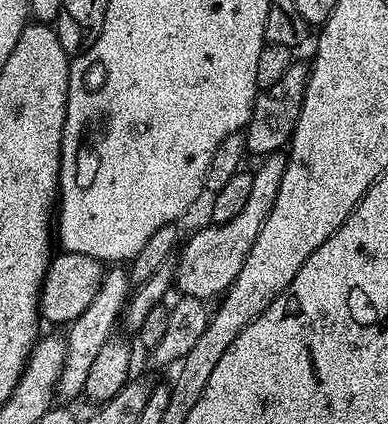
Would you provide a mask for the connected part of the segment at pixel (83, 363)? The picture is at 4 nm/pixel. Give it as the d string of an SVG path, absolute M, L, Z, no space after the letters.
M114 265L114 267L103 274L100 281L100 289L96 289L96 297L92 297L92 303L88 305L88 309L84 309L84 313L80 313L80 317L76 317L73 323L69 324L67 335L64 335L66 345L66 356L64 357L64 365L60 369L60 377L58 378L57 394L62 395L66 399L74 399L77 395L81 396L86 390L86 382L88 381L88 369L92 369L92 364L96 362L96 357L100 354L100 349L104 349L104 345L111 338L110 335L117 325L118 319L123 318L124 308L132 294L132 280L129 270L122 265Z

